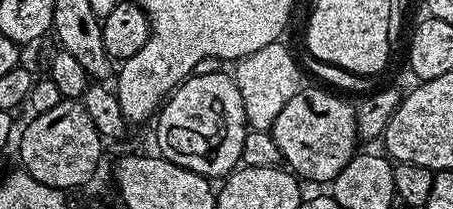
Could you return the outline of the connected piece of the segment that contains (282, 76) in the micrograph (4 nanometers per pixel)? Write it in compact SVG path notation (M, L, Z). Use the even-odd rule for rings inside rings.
M278 41L263 45L263 49L251 53L236 64L235 78L239 97L243 97L245 121L252 130L268 132L272 129L275 117L279 117L283 105L287 105L287 101L291 101L291 97L295 97L295 93L303 86L297 59L283 44L284 42Z

